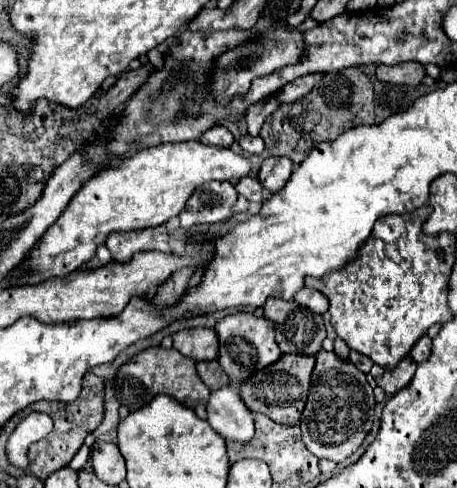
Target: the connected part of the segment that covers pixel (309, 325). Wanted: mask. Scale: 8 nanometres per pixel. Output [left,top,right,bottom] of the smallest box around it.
[263,297,325,355]

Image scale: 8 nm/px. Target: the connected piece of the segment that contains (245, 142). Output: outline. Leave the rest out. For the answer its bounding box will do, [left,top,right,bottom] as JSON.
[239,135,265,153]

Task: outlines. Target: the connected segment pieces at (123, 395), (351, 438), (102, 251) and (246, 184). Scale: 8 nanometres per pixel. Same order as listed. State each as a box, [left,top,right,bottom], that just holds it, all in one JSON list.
[[115,347,211,411],[299,349,373,463],[89,245,111,267],[237,177,263,201]]

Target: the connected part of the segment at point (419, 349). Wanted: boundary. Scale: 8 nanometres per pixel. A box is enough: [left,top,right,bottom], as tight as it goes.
[411,335,431,363]

